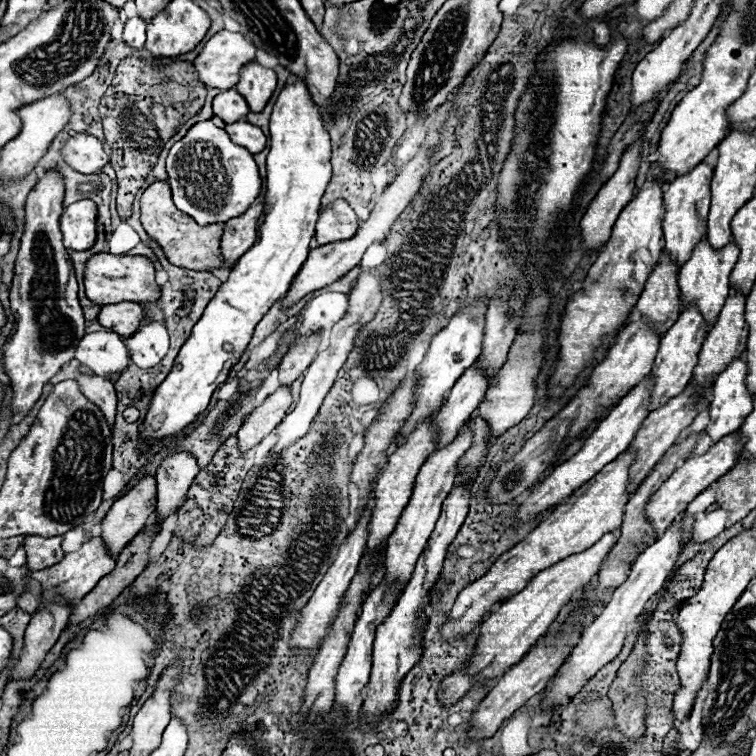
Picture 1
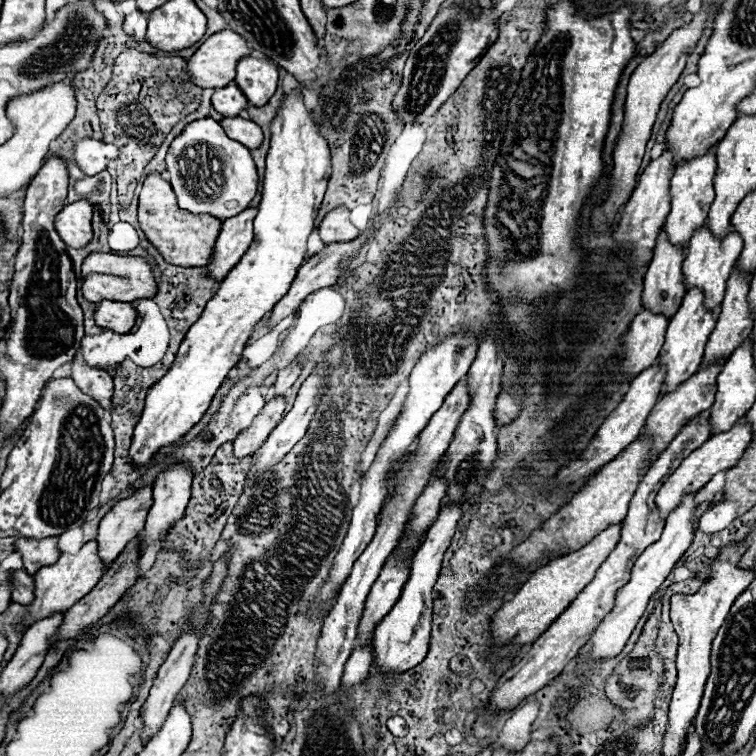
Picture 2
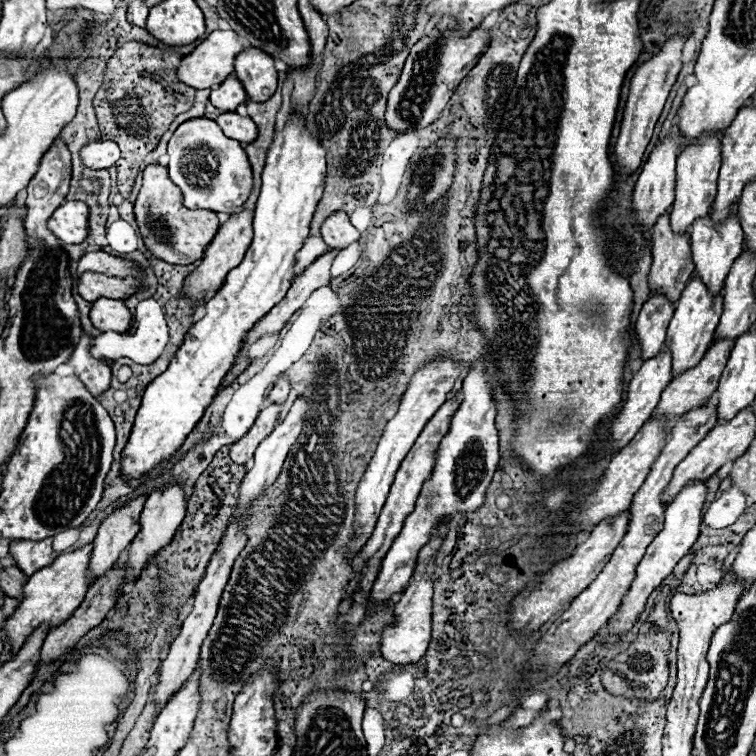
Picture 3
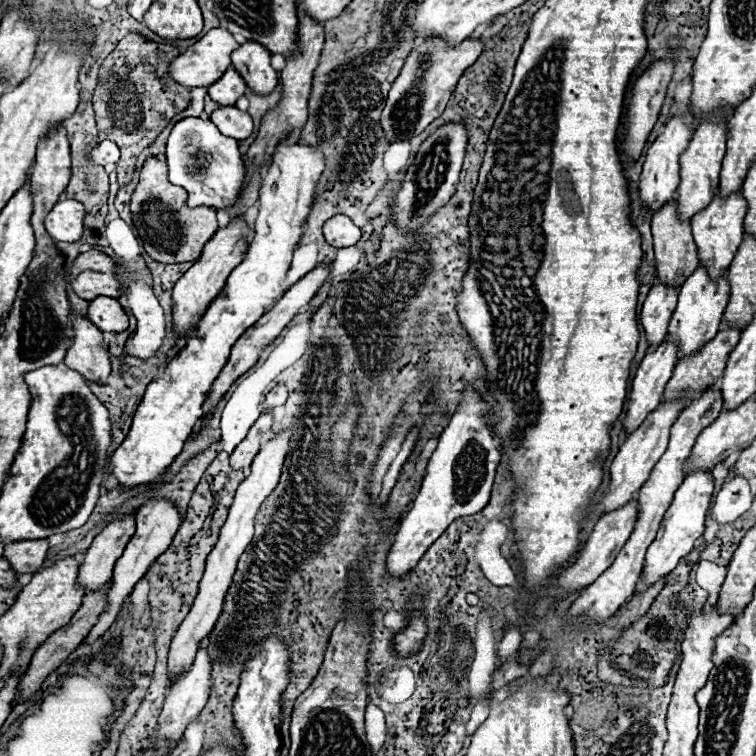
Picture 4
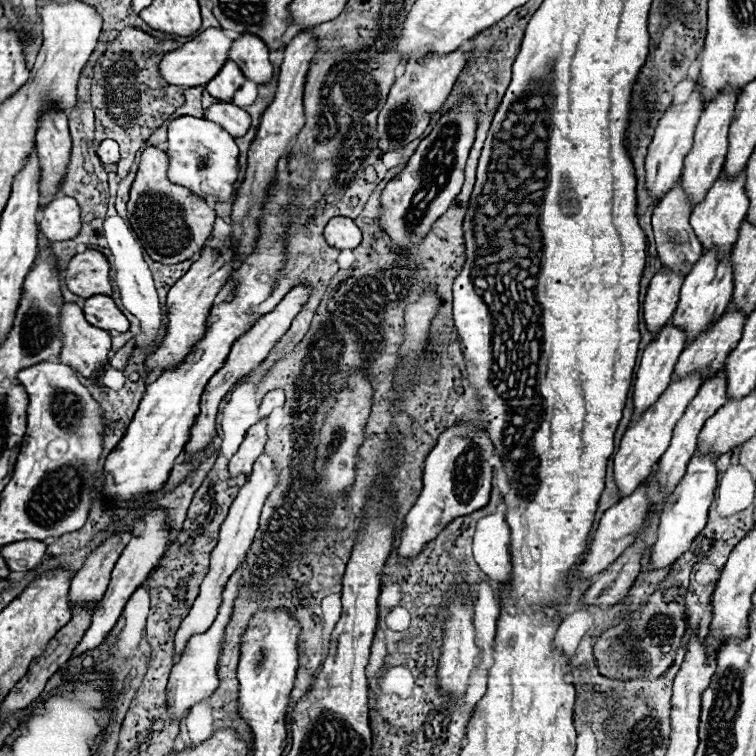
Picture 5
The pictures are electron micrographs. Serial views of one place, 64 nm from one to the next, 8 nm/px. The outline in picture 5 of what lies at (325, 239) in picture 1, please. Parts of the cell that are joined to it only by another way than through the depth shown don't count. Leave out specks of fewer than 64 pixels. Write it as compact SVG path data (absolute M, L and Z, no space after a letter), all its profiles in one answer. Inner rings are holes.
M332 218L324 228L324 238L332 248L354 250L362 242L360 228L350 218Z

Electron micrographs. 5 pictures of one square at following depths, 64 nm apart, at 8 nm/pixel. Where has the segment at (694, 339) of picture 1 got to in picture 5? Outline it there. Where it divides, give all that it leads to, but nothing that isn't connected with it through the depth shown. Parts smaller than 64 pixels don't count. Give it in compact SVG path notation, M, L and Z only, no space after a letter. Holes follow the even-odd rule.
M714 248L706 250L700 260L694 264L694 268L686 274L686 280L680 290L680 302L672 316L672 324L682 328L688 334L688 342L706 328L706 324L714 324L714 320L726 310L726 306L732 300L734 290L734 274L732 274L732 262L730 256L718 256Z

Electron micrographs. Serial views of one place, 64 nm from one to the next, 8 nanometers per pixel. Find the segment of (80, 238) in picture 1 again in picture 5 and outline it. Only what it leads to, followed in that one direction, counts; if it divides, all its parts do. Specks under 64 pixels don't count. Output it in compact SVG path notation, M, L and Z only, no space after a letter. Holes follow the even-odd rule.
M56 196L50 204L42 210L42 220L38 224L38 230L50 240L50 242L62 242L72 240L82 228L80 222L80 206L70 196Z

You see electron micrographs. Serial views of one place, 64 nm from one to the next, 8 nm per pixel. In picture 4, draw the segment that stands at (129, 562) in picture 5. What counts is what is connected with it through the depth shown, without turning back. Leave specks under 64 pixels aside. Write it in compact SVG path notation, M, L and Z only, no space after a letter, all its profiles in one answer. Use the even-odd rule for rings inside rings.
M162 498L162 500L148 500L138 512L136 512L136 532L134 536L130 538L130 542L126 544L126 550L124 554L118 558L116 566L114 566L114 576L112 576L112 586L108 590L108 596L106 596L106 610L98 616L98 622L94 624L94 628L90 630L90 634L86 636L86 642L94 642L98 640L116 620L122 604L124 604L124 598L130 596L130 592L134 590L134 586L146 576L146 572L150 570L150 566L154 564L154 560L166 552L166 548L172 544L172 538L174 534L178 532L178 526L180 526L180 516L178 516L178 510L176 506Z

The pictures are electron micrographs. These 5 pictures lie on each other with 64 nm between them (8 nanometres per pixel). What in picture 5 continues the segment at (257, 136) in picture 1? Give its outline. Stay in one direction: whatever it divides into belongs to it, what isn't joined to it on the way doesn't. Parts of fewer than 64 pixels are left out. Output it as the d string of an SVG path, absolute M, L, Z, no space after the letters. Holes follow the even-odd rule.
M214 102L206 108L206 120L222 124L222 128L226 128L234 138L244 136L250 128L250 114L234 102Z

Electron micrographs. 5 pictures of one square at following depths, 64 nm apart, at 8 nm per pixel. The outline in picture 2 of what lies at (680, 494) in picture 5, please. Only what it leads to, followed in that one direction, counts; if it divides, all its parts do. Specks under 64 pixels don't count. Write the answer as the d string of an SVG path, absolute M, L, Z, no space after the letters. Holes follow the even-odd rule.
M696 492L692 494L686 494L682 498L682 502L678 504L678 508L674 508L668 518L666 518L666 526L664 526L664 532L660 536L660 540L656 540L654 544L650 544L636 560L634 568L632 568L632 578L630 582L618 590L618 596L616 596L616 606L614 610L602 620L602 624L594 630L594 634L590 636L592 640L588 640L590 644L590 658L592 660L600 660L600 658L610 658L610 656L616 656L628 636L632 634L634 626L638 624L640 616L644 614L646 610L646 604L650 600L650 596L654 592L658 592L658 588L662 586L662 582L666 580L666 576L672 572L674 564L682 558L682 554L688 550L688 546L692 544L694 540L694 532L696 532Z

